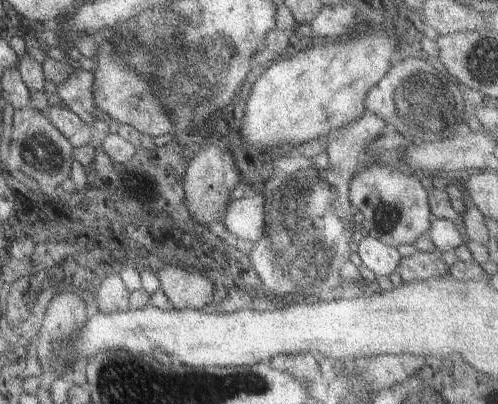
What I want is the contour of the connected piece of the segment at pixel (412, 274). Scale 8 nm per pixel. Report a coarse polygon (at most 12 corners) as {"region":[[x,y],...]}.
{"region":[[416,251],[401,257],[395,272],[402,281],[447,274],[439,255]]}

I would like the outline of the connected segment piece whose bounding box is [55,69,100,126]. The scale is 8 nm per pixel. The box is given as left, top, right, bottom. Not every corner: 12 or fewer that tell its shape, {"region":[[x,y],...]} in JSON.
{"region":[[72,70],[56,84],[61,103],[89,126],[100,117],[91,71]]}

